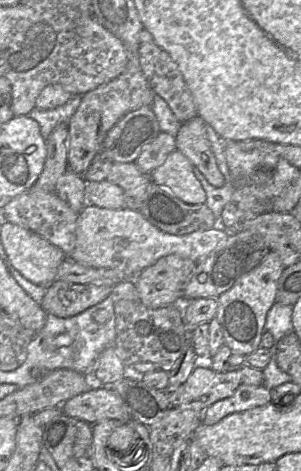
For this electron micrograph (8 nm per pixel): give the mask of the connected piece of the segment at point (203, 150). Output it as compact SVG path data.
M200 116L184 122L176 137L176 148L199 169L206 180L216 188L222 187L225 179L219 170L211 143L207 136L207 123Z

